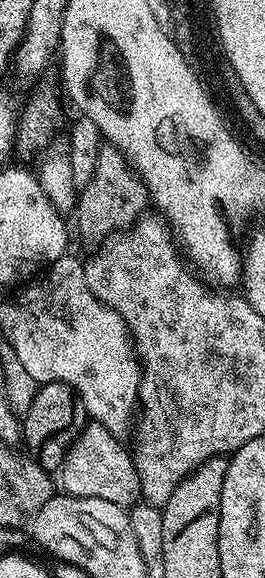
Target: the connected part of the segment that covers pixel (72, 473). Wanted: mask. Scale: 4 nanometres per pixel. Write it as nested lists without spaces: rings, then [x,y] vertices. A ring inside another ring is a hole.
[[[90,421],[88,425],[80,427],[73,445],[61,462],[60,489],[71,496],[91,496],[95,500],[111,500],[111,504],[132,507],[141,498],[141,485],[130,447],[125,447],[121,443],[124,441],[107,428],[103,428],[103,424]]]

